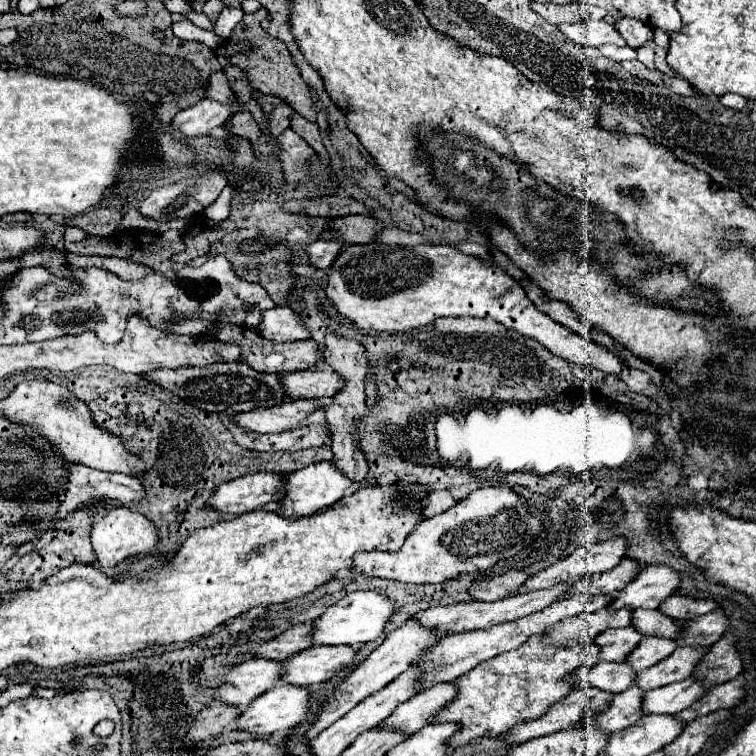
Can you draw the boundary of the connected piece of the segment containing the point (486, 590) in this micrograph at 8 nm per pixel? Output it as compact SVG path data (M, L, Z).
M508 571L498 577L486 577L482 581L474 581L468 587L468 593L472 595L474 601L494 601L500 597L508 597L512 591L518 589L518 585L528 579L526 573L522 571Z

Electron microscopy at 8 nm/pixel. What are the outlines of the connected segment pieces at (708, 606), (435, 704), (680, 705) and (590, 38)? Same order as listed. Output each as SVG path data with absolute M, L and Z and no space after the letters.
M678 593L670 595L670 599L662 601L662 607L658 607L658 611L662 611L664 615L670 615L672 619L684 623L688 619L694 619L698 615L706 615L710 611L716 609L716 603L712 603L710 599L692 599L692 597L682 597Z
M450 683L434 685L434 687L414 695L414 699L408 699L406 703L398 705L384 719L384 723L378 723L378 727L392 729L402 735L412 735L412 733L420 731L424 725L428 725L430 717L434 717L454 697L456 697L454 685L450 685Z
M688 677L684 681L670 683L662 689L644 693L642 715L676 715L688 709L702 695L704 695L704 687L696 683L692 677Z
M580 21L580 23L564 23L560 29L566 39L586 45L586 47L600 47L604 43L614 45L626 45L626 41L620 37L620 33L612 27L612 23L606 21Z

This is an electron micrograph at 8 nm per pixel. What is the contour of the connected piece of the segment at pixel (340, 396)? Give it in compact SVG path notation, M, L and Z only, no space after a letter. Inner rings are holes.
M326 335L326 351L324 351L324 359L326 363L344 379L342 389L330 399L330 403L324 407L326 411L326 419L328 425L332 429L332 453L334 453L334 463L336 467L348 475L352 481L362 483L368 477L368 465L364 461L362 451L358 449L356 443L356 431L354 431L354 419L358 419L360 415L364 415L368 411L366 407L366 395L364 395L364 377L366 377L366 355L364 355L364 347L356 341L346 341L342 337L336 335Z

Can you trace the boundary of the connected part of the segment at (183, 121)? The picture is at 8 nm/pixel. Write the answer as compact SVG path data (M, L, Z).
M232 97L230 105L218 103L214 99L202 99L194 107L180 111L174 117L172 127L186 133L188 137L208 135L214 127L222 127L236 113L236 105L238 105L236 97Z

